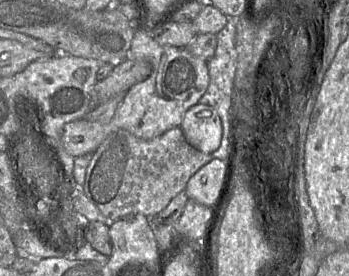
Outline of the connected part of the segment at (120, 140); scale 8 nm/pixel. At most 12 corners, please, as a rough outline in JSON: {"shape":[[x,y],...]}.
{"shape":[[180,127],[119,129],[83,192],[108,226],[154,217],[212,159]]}

